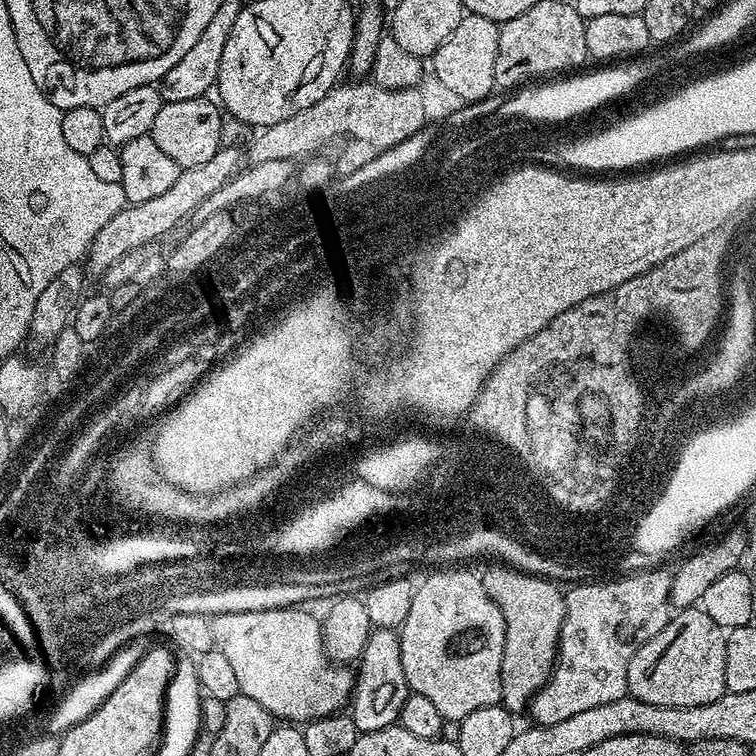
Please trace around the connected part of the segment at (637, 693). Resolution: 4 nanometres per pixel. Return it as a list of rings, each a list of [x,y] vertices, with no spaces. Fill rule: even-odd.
[[[689,606],[681,608],[669,619],[668,624],[654,638],[647,640],[634,654],[628,667],[628,691],[642,702],[667,708],[689,708],[714,702],[724,695],[726,689],[726,642],[725,629],[710,618],[703,608]]]

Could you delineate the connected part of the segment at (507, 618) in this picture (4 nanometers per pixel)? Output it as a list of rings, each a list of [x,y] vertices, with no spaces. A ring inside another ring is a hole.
[[[490,566],[482,572],[480,581],[484,592],[491,598],[492,603],[504,619],[504,649],[502,650],[502,674],[500,675],[500,698],[504,709],[513,714],[527,709],[540,688],[552,675],[552,665],[556,663],[556,650],[560,642],[560,631],[564,625],[565,593],[559,592],[557,585],[550,579],[520,572],[507,566]]]

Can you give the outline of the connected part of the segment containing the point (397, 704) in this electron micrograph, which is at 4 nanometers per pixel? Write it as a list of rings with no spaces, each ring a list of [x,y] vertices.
[[[390,628],[369,631],[363,641],[363,652],[358,659],[358,666],[360,669],[355,669],[350,697],[350,715],[356,731],[363,734],[389,728],[399,721],[402,706],[410,695],[406,674],[402,674],[399,635]]]

